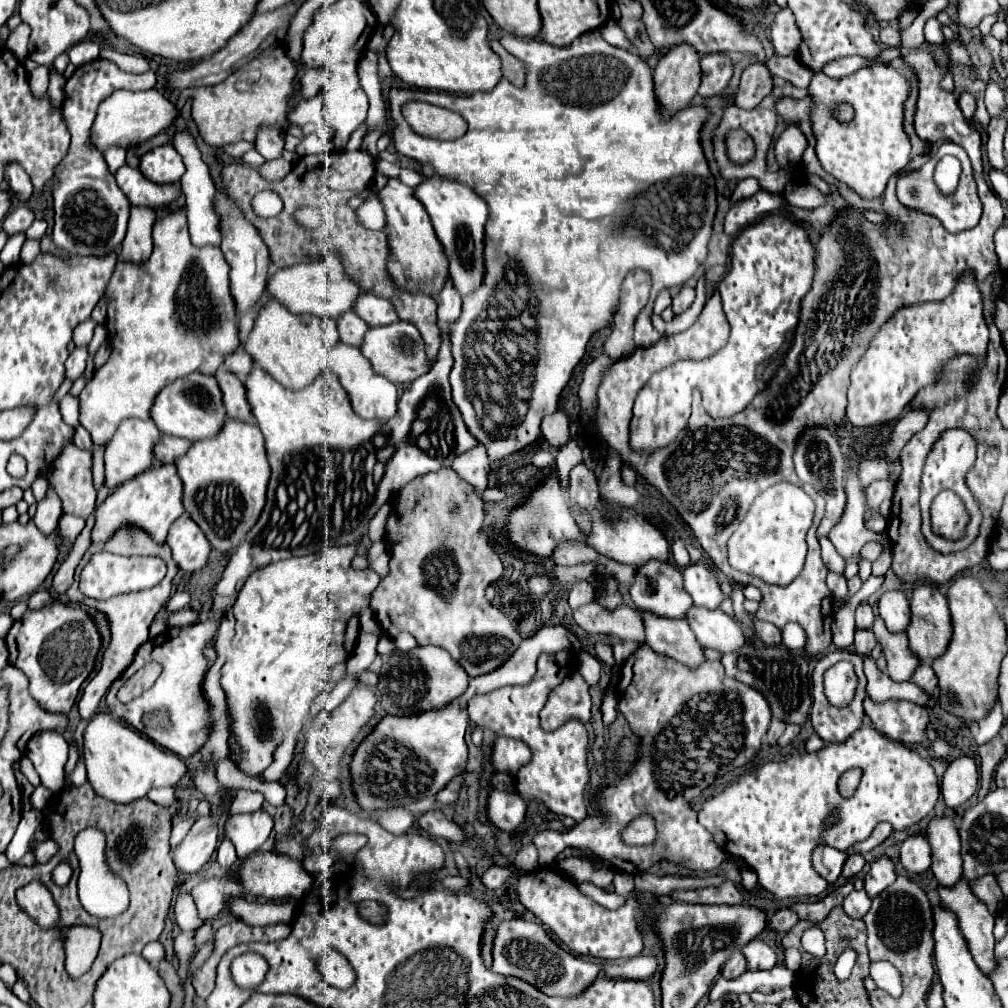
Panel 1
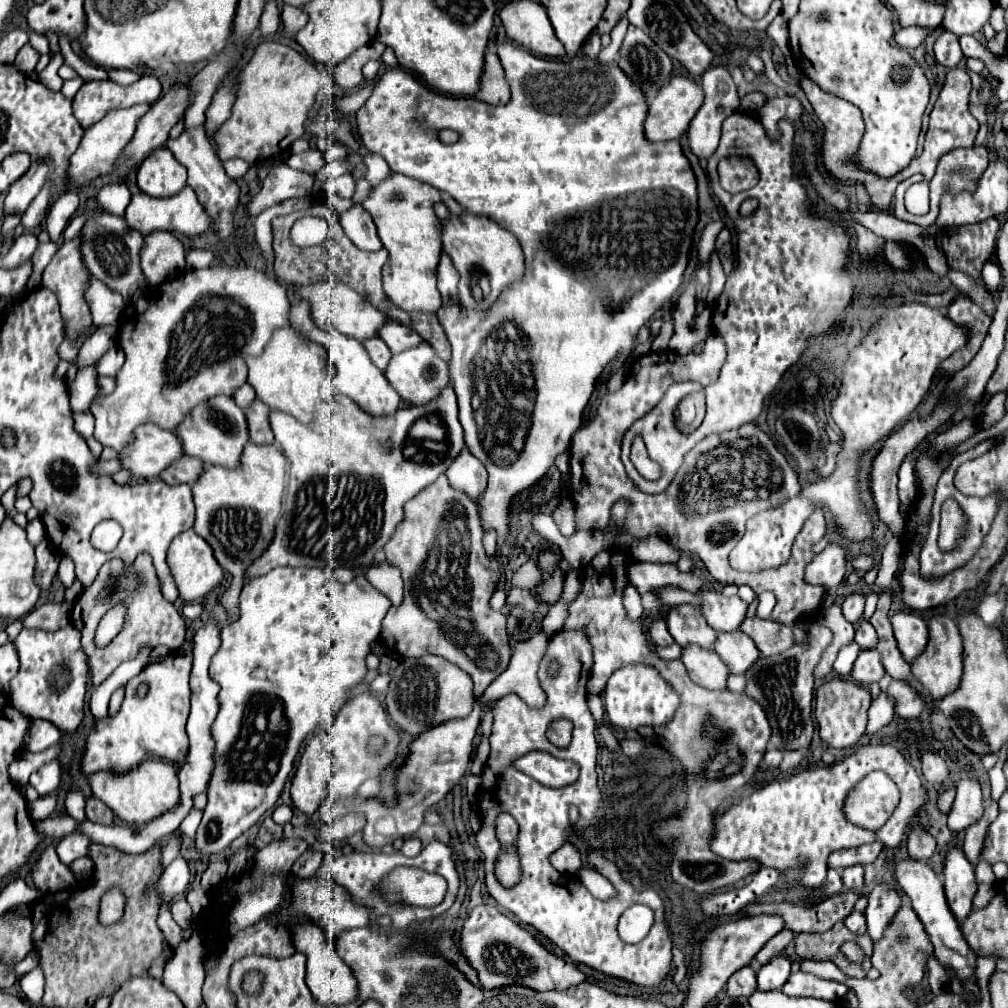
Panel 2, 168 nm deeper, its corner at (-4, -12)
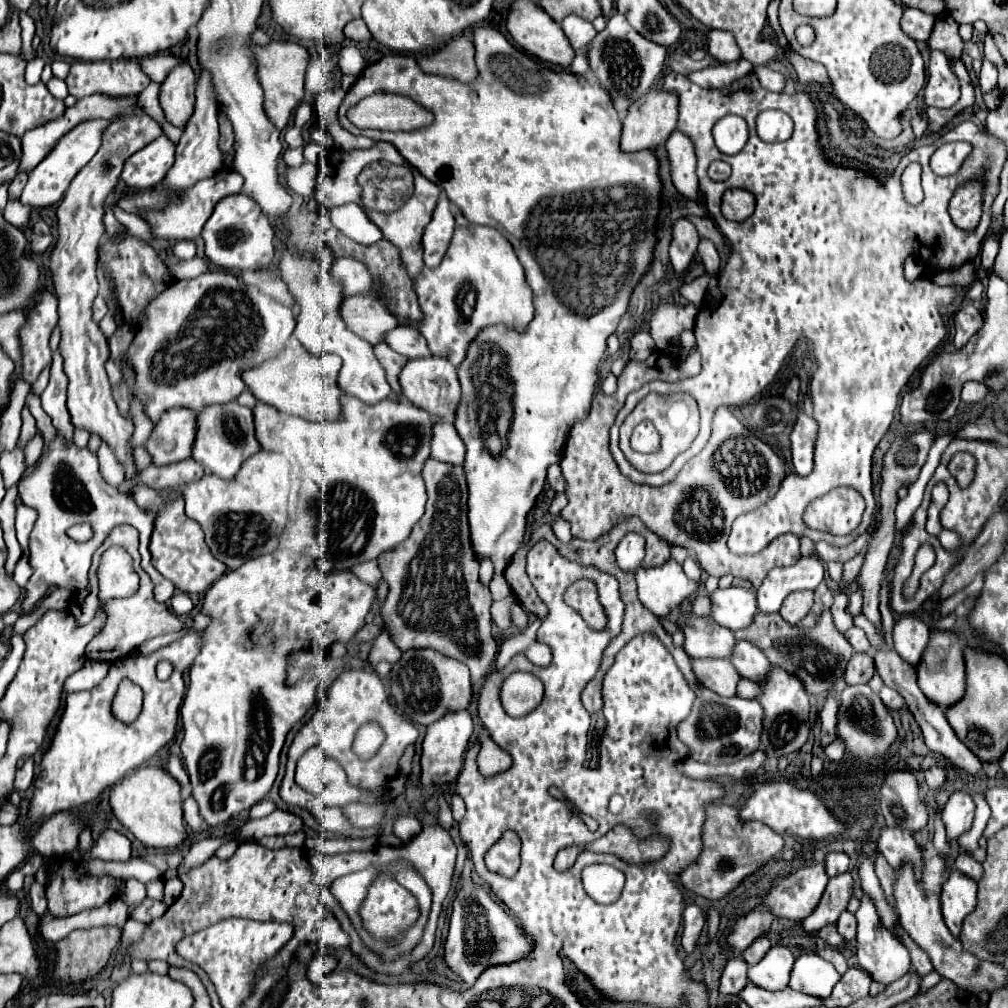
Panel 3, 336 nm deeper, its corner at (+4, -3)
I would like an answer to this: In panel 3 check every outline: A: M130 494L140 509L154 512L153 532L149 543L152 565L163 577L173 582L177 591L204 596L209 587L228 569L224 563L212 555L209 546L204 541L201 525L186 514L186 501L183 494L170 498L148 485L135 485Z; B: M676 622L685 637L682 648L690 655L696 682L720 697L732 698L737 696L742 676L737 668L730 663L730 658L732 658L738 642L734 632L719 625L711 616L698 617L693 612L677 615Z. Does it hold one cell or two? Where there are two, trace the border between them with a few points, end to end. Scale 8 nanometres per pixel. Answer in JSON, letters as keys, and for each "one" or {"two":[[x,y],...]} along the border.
{"A":"one","B":{"two":[[691,658],[710,658],[729,658]]}}

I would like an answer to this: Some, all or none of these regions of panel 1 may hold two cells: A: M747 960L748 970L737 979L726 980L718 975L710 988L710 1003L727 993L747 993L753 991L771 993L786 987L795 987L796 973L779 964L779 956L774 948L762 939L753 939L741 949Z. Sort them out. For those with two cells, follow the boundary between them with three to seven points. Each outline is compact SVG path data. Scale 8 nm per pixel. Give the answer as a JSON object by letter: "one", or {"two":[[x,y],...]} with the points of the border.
{"A":{"two":[[778,964],[769,969],[748,970]]}}

